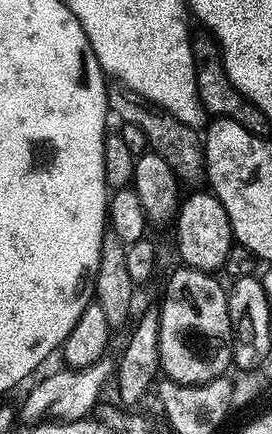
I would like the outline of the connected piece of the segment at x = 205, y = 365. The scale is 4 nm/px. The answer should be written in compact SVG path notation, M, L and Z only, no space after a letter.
M180 266L180 269L168 280L168 285L164 288L164 301L158 304L160 309L160 367L163 375L169 380L176 380L179 384L201 384L210 382L214 378L225 375L232 364L232 327L230 326L230 314L228 313L228 293L225 285L220 285L216 281L217 277L210 272L200 272L196 268Z

